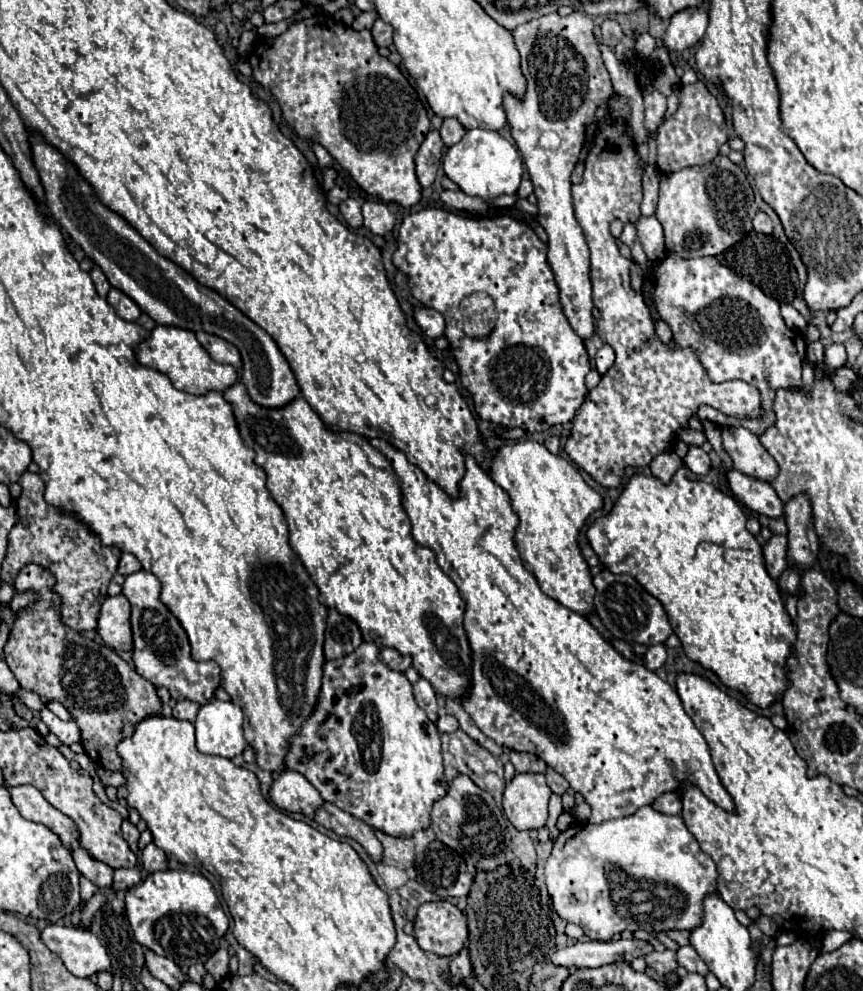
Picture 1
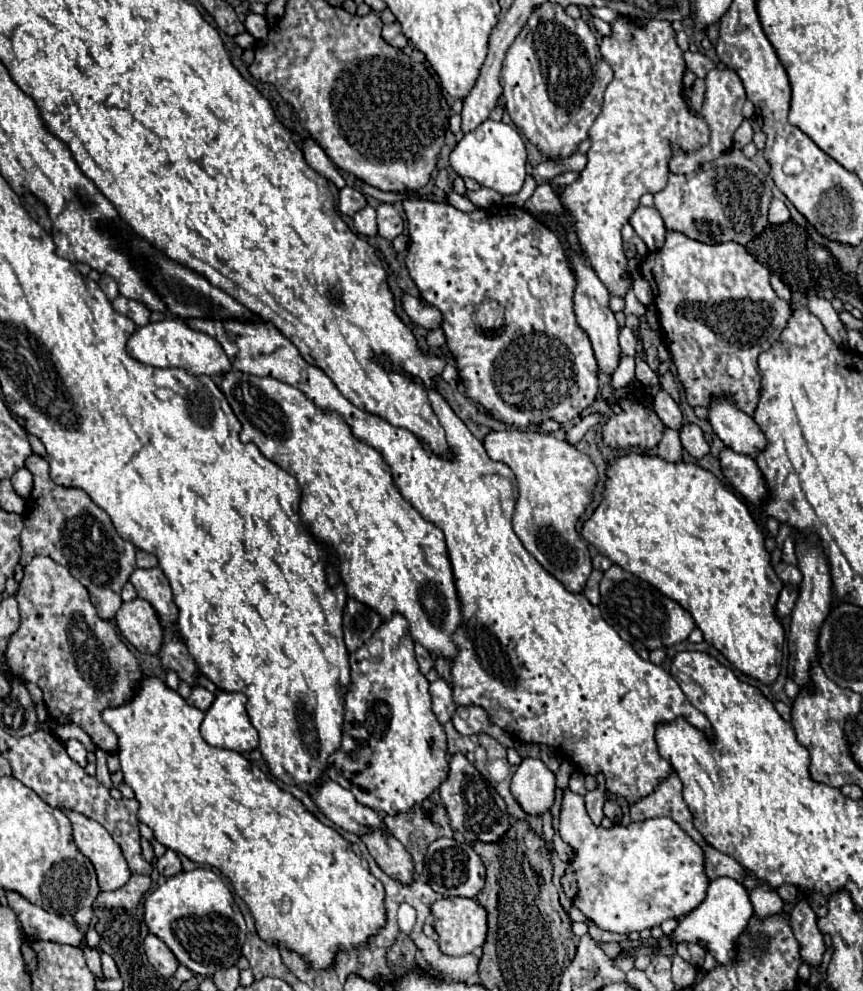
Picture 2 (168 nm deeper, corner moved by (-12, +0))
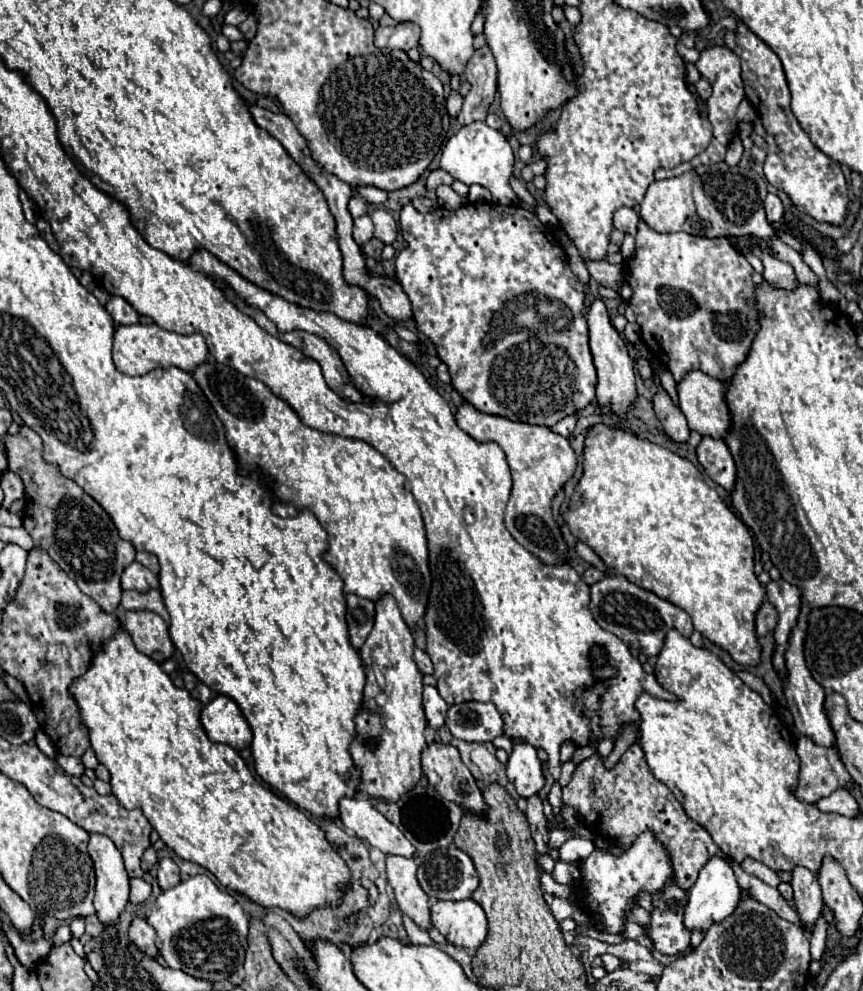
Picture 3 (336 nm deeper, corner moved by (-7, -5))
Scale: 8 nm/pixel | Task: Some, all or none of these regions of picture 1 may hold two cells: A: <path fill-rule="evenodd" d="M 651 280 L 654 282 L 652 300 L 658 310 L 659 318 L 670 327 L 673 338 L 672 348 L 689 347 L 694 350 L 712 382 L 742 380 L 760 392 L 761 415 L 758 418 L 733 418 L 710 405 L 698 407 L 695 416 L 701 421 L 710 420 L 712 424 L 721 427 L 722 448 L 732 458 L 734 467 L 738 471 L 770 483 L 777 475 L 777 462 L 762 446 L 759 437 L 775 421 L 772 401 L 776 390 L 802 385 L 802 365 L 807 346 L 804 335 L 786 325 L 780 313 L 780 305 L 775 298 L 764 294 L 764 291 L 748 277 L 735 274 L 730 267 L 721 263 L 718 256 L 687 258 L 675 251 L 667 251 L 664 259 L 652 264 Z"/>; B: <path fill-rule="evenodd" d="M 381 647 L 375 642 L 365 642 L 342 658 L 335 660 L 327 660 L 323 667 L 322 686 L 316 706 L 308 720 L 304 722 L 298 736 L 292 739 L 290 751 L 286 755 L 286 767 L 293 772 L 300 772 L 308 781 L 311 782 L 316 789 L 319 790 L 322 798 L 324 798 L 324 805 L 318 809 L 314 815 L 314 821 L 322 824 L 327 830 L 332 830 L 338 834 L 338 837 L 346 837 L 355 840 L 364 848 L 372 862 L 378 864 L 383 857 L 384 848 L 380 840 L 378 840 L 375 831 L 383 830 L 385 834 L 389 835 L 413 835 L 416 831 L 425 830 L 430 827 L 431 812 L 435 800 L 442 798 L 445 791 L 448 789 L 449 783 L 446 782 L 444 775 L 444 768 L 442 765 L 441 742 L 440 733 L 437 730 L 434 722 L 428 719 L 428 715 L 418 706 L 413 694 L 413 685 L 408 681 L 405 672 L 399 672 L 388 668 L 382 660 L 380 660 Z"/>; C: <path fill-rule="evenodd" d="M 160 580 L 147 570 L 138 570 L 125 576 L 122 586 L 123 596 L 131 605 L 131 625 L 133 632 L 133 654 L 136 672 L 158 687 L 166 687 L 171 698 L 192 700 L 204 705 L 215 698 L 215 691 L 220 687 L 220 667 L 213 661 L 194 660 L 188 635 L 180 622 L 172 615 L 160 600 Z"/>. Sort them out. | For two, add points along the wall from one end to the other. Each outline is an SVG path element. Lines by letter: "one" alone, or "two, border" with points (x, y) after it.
A: two, border (721, 427), (724, 425), (742, 425), (759, 436)
B: two, border (325, 802), (333, 803), (341, 809), (349, 811), (366, 821), (375, 830)
C: one

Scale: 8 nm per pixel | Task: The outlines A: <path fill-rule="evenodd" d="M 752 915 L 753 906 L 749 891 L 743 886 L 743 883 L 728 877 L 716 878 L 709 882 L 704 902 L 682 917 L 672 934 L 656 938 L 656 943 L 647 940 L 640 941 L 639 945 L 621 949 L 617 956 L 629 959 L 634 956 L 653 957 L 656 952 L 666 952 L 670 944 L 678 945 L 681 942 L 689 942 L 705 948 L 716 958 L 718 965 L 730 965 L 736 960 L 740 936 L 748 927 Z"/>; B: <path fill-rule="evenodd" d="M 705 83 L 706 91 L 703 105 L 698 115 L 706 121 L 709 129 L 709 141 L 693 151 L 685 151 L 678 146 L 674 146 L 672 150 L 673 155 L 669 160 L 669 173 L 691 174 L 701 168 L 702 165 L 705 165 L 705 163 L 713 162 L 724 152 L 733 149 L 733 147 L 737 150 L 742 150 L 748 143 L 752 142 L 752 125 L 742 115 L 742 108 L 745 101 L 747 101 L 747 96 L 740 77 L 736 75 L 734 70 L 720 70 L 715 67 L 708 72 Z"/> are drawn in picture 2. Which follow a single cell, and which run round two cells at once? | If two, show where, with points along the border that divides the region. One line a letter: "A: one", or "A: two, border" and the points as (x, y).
A: one
B: two, border (744, 117), (733, 133), (733, 146)

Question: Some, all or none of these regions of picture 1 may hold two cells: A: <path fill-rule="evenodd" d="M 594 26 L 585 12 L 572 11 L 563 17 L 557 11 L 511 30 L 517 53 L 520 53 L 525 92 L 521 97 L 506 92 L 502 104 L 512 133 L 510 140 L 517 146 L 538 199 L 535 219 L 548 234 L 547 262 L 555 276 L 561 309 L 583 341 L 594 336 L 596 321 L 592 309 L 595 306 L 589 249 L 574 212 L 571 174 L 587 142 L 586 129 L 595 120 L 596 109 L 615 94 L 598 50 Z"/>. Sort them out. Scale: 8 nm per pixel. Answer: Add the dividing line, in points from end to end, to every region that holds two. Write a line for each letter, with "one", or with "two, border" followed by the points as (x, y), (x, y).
A: one

